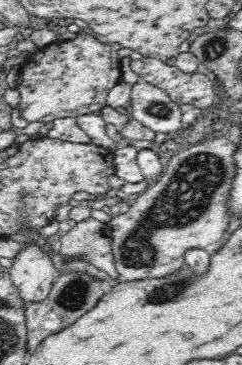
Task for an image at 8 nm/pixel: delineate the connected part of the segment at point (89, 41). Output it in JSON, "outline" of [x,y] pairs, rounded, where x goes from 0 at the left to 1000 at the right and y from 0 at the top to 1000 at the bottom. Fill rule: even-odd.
{"outline":[[[326,90],[298,110],[178,126],[87,173],[91,222],[74,238],[87,271],[70,288],[87,321],[116,337],[194,337],[413,301],[438,288],[450,244],[508,222],[492,162],[483,137],[388,90]]]}

